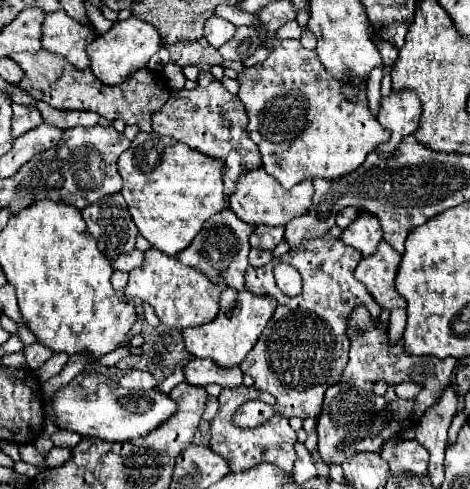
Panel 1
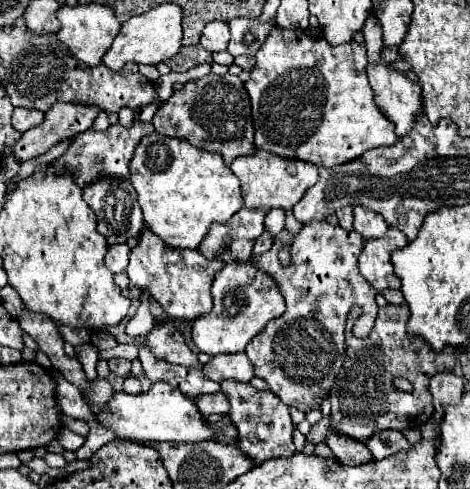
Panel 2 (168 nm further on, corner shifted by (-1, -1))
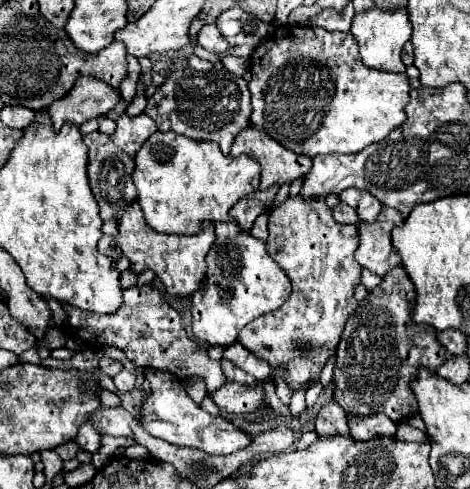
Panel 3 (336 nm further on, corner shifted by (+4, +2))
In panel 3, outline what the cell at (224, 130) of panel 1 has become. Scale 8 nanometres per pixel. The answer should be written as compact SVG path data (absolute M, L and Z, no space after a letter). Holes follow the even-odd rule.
M193 68L175 70L147 100L145 114L151 116L159 132L177 132L193 140L211 140L221 146L223 154L229 154L235 136L249 126L251 116L251 92L247 82L227 70L193 72Z

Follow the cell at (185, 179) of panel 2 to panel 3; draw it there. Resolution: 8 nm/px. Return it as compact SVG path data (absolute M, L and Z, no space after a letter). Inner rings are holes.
M155 132L135 154L135 162L137 168L133 172L133 182L137 186L137 200L145 212L147 224L153 230L165 234L193 234L201 230L203 220L229 220L229 210L233 208L233 204L257 190L261 180L261 168L257 162L253 162L251 156L223 156L217 144L191 140L175 132Z

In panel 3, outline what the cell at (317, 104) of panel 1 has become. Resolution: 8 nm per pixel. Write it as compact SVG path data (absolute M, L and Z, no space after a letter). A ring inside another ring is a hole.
M281 26L277 32L259 44L251 56L251 124L265 130L285 148L315 158L317 154L353 154L369 144L381 142L391 130L401 126L407 118L405 106L409 102L409 78L405 74L381 72L367 68L361 62L357 42L351 32L329 32L311 26Z

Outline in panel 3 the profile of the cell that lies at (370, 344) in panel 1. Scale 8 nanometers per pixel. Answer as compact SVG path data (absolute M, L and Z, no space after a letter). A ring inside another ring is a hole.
M397 266L383 276L383 282L371 290L369 296L355 308L353 316L349 316L337 346L333 378L335 396L347 414L371 416L371 412L383 412L395 422L417 414L417 400L409 382L419 368L435 372L447 360L447 352L441 344L437 344L433 326L413 322L413 308L413 282L405 268Z

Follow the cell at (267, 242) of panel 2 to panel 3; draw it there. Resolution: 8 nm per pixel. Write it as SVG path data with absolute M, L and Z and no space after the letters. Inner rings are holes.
M263 212L257 220L255 220L255 224L251 226L251 234L255 236L255 238L261 238L261 240L265 240L267 238L267 220L269 220L269 214L267 212Z

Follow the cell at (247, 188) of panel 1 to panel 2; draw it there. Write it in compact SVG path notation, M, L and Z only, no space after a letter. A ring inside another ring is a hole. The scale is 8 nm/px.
M254 151L252 155L244 155L234 159L230 165L234 175L240 179L244 207L248 209L292 209L318 181L318 167L310 163L298 163L292 159L282 159L278 155L270 155L268 151Z

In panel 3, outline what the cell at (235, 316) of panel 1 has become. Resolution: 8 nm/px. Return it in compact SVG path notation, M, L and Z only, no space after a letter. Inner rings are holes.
M213 222L213 226L215 242L205 256L207 276L203 286L191 296L193 334L209 346L229 346L237 340L243 326L283 306L291 294L291 282L267 254L263 240L241 230L235 222Z

